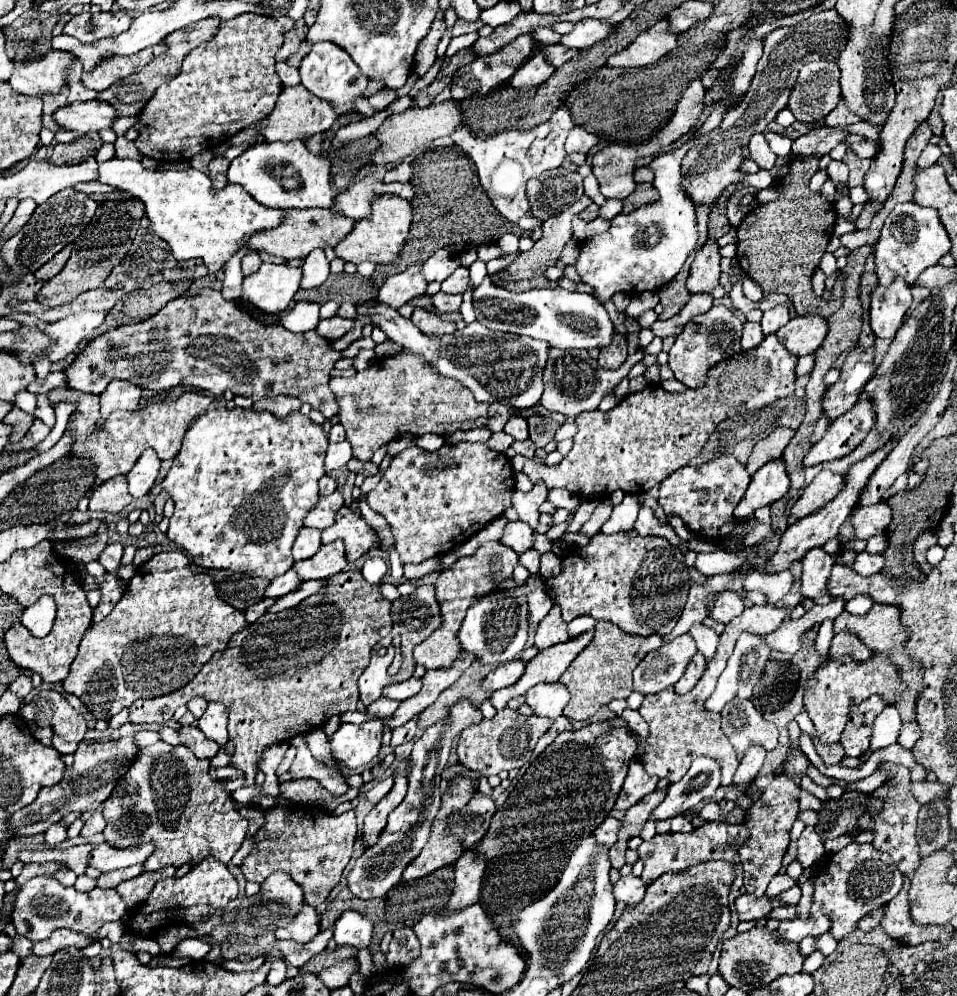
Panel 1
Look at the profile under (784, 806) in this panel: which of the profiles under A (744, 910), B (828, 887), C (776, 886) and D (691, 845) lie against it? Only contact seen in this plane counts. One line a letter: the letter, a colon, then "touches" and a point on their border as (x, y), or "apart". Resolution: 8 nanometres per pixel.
A: touches (754, 895)
B: apart
C: touches (768, 883)
D: touches (742, 842)

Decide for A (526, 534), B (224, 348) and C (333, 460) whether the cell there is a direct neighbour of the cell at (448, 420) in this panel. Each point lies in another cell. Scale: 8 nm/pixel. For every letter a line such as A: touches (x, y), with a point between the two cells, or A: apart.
A: apart
B: touches (334, 396)
C: touches (350, 445)

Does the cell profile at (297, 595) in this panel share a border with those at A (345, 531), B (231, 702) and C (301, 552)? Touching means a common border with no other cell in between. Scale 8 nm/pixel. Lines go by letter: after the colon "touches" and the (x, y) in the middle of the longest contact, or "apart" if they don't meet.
A: apart
B: touches (300, 602)
C: apart

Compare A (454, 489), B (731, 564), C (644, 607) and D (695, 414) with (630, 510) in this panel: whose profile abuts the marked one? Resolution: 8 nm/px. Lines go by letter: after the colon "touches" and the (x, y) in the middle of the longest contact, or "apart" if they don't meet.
A: apart
B: apart
C: touches (614, 532)
D: touches (631, 493)

